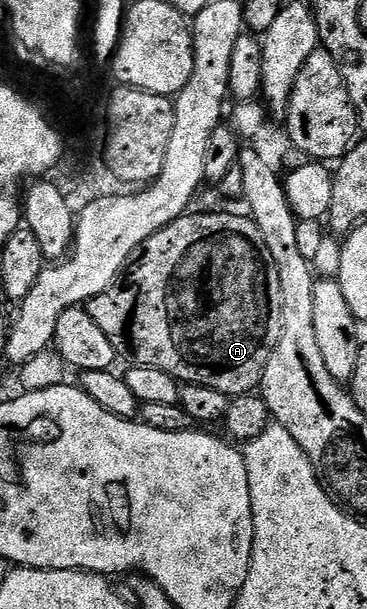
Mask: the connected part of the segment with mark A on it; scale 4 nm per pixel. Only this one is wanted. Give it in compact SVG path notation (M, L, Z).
M196 213L174 219L162 231L150 235L146 243L142 243L130 255L130 259L124 265L124 270L92 301L87 302L86 308L90 319L102 327L102 335L110 339L121 358L124 357L133 366L142 368L156 368L164 371L166 375L175 377L180 383L186 385L201 385L202 387L214 387L214 391L222 391L230 399L243 397L259 390L260 380L264 374L266 363L278 343L278 335L282 335L282 295L278 291L278 271L274 267L274 259L270 259L270 251L266 251L266 243L258 231L258 227L251 217L236 213Z

